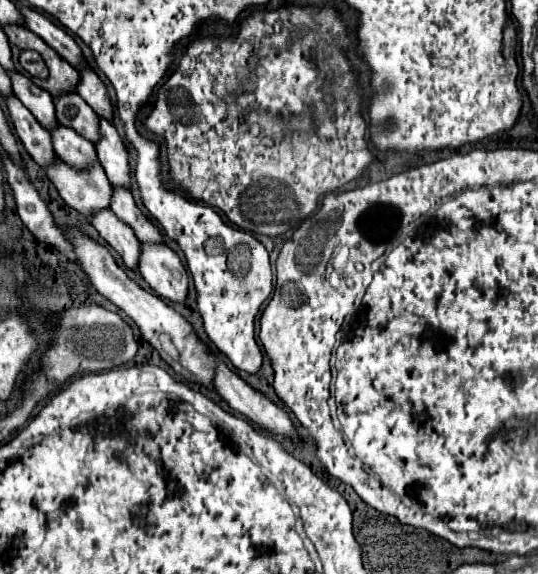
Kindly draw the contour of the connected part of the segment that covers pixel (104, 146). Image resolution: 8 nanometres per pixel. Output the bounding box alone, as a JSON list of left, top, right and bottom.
[95,118,129,188]

